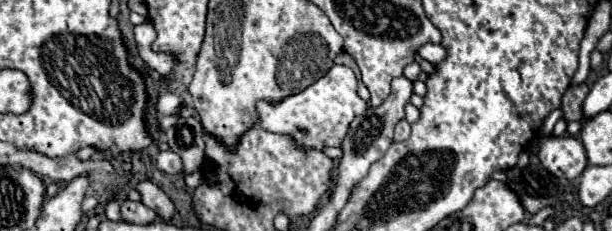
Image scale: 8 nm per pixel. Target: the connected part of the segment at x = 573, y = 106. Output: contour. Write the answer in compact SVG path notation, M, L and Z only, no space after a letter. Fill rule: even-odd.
M585 83L581 85L569 85L569 89L563 95L561 101L561 111L565 121L579 121L581 119L581 103L585 101L589 93L589 87Z

